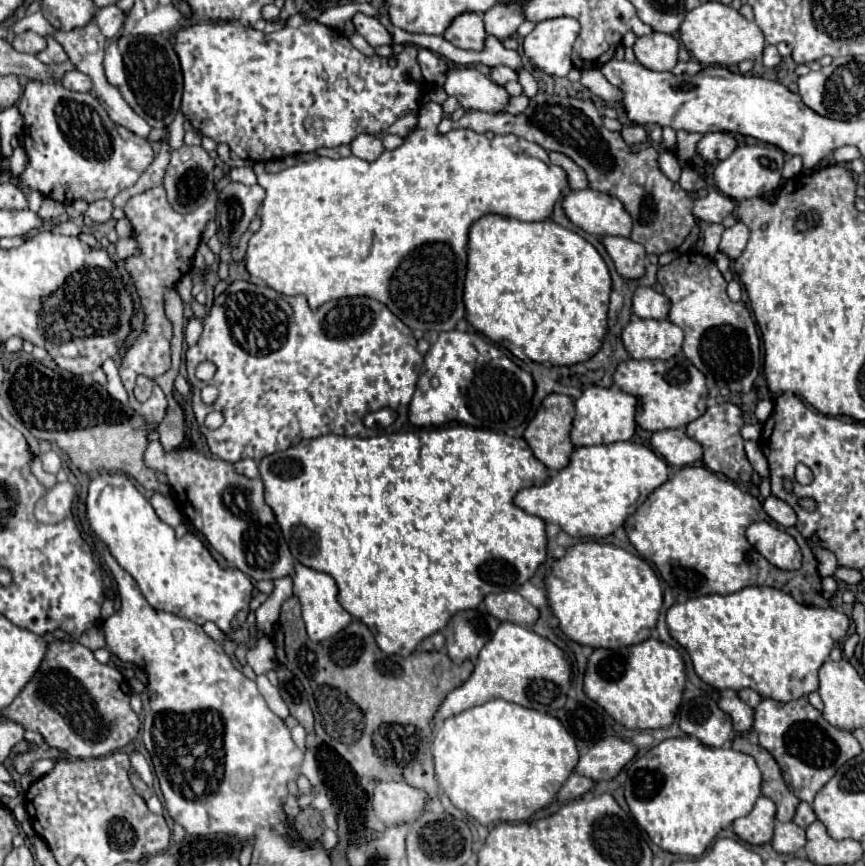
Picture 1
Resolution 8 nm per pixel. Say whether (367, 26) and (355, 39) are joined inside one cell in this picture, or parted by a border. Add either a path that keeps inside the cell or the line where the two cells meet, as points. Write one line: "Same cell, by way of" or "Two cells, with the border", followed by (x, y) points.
Two cells, with the border (356, 31), (360, 35), (362, 35), (362, 37), (364, 37), (364, 39), (366, 39), (366, 41), (368, 41), (368, 43), (372, 47), (377, 49)

